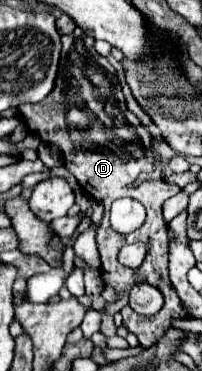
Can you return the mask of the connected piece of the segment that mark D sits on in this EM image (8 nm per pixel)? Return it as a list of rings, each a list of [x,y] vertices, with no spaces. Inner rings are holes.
[[[77,27],[71,35],[63,35],[61,41],[63,41],[63,51],[61,51],[61,63],[53,93],[49,93],[45,101],[39,101],[37,105],[21,105],[17,107],[17,111],[31,133],[39,135],[43,143],[57,145],[61,149],[65,157],[63,163],[75,175],[81,189],[87,191],[93,199],[99,199],[103,203],[105,215],[101,227],[97,229],[97,245],[103,263],[103,275],[113,285],[115,293],[119,291],[129,293],[129,289],[137,285],[135,281],[137,273],[143,273],[147,277],[147,283],[151,283],[163,293],[165,305],[155,317],[145,319],[133,313],[133,309],[129,307],[121,309],[123,327],[129,333],[137,335],[139,345],[147,349],[159,337],[165,335],[165,331],[171,327],[171,319],[185,319],[185,309],[181,305],[181,299],[177,297],[169,281],[169,269],[167,269],[169,239],[167,239],[167,223],[161,215],[161,205],[165,203],[165,199],[177,195],[181,189],[177,185],[173,189],[173,185],[169,185],[167,181],[151,177],[157,151],[151,147],[147,129],[139,123],[139,119],[131,111],[127,111],[115,69],[105,57],[101,57],[93,49],[93,39]],[[119,197],[133,197],[139,203],[143,203],[147,209],[147,219],[141,225],[141,229],[129,235],[119,235],[109,225],[111,203]],[[135,241],[147,243],[149,247],[147,257],[139,269],[125,269],[117,261],[117,253],[123,245]]]

